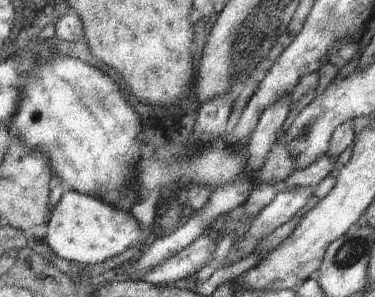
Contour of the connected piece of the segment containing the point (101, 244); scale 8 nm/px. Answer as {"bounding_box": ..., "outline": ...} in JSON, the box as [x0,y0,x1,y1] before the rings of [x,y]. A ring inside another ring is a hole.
{"bounding_box":[43,191,146,264],"outline":[[[70,191],[62,194],[60,201],[53,208],[47,224],[47,233],[43,239],[58,256],[66,260],[96,264],[132,248],[136,240],[144,238],[146,228],[140,224],[138,218],[132,216],[130,211],[112,206],[102,198]]]}

